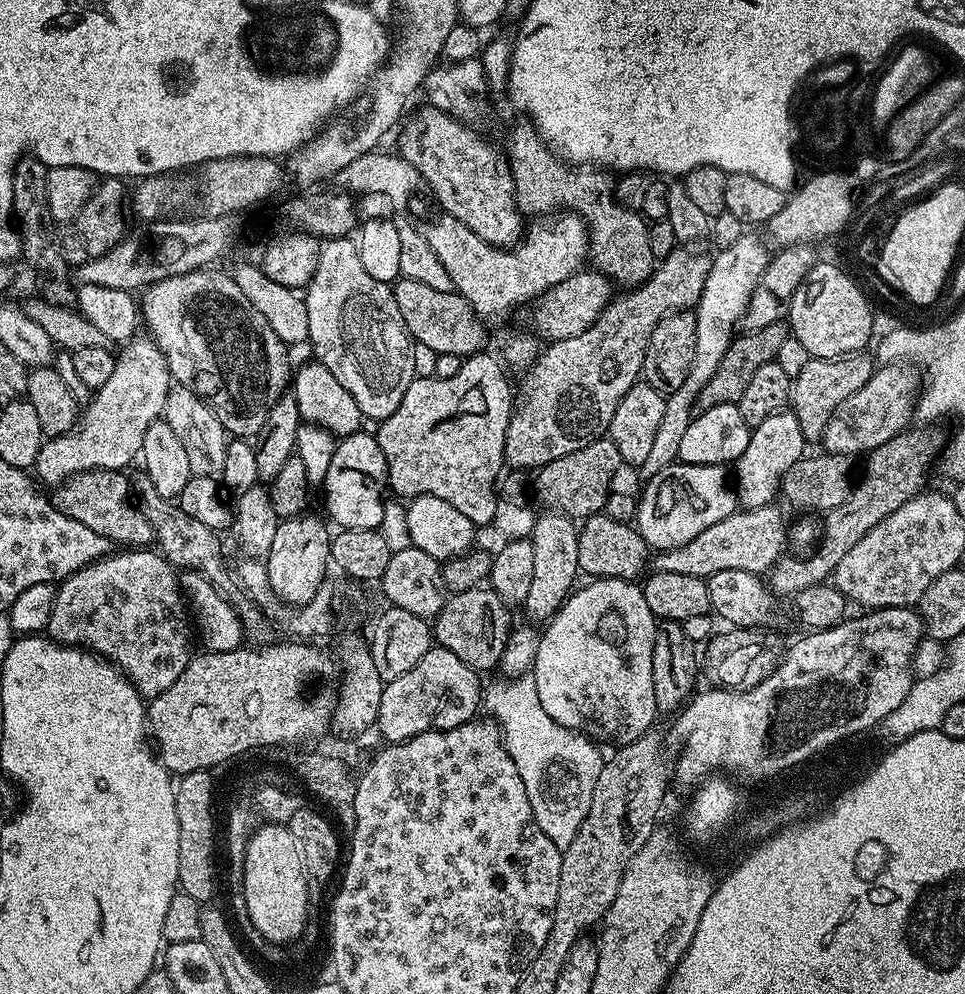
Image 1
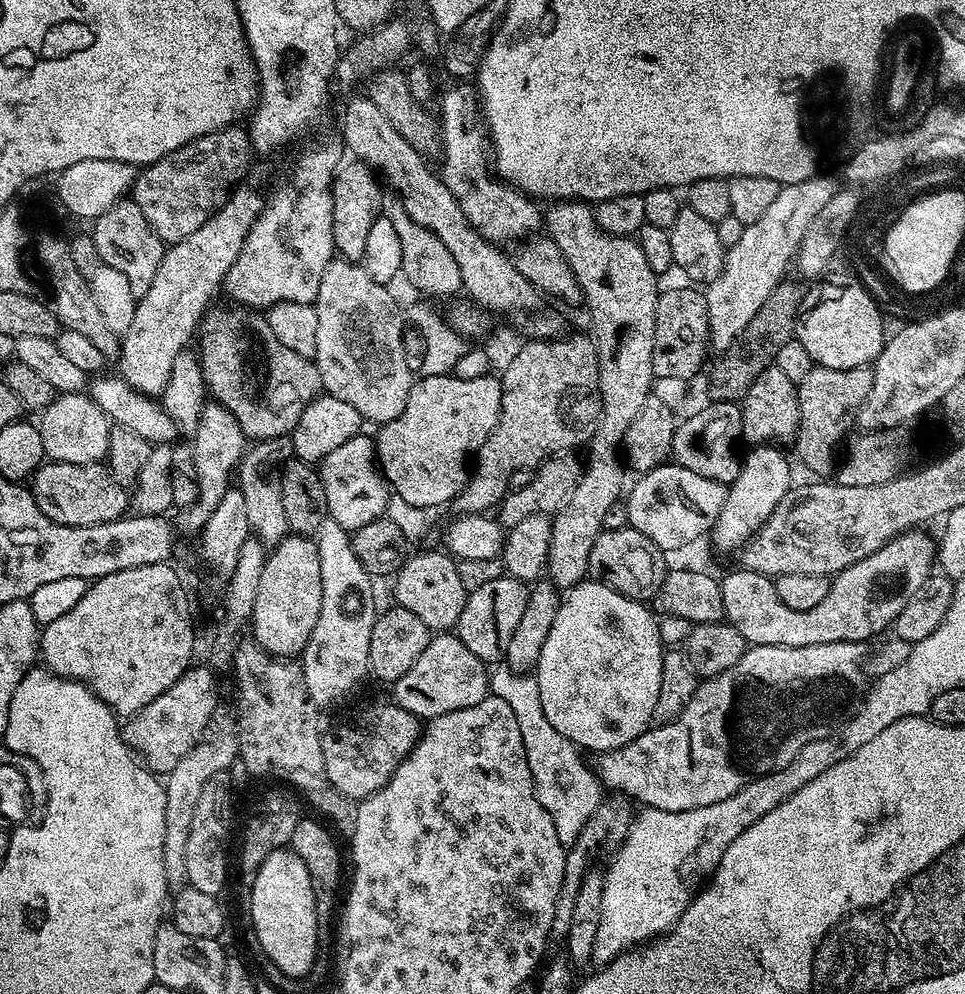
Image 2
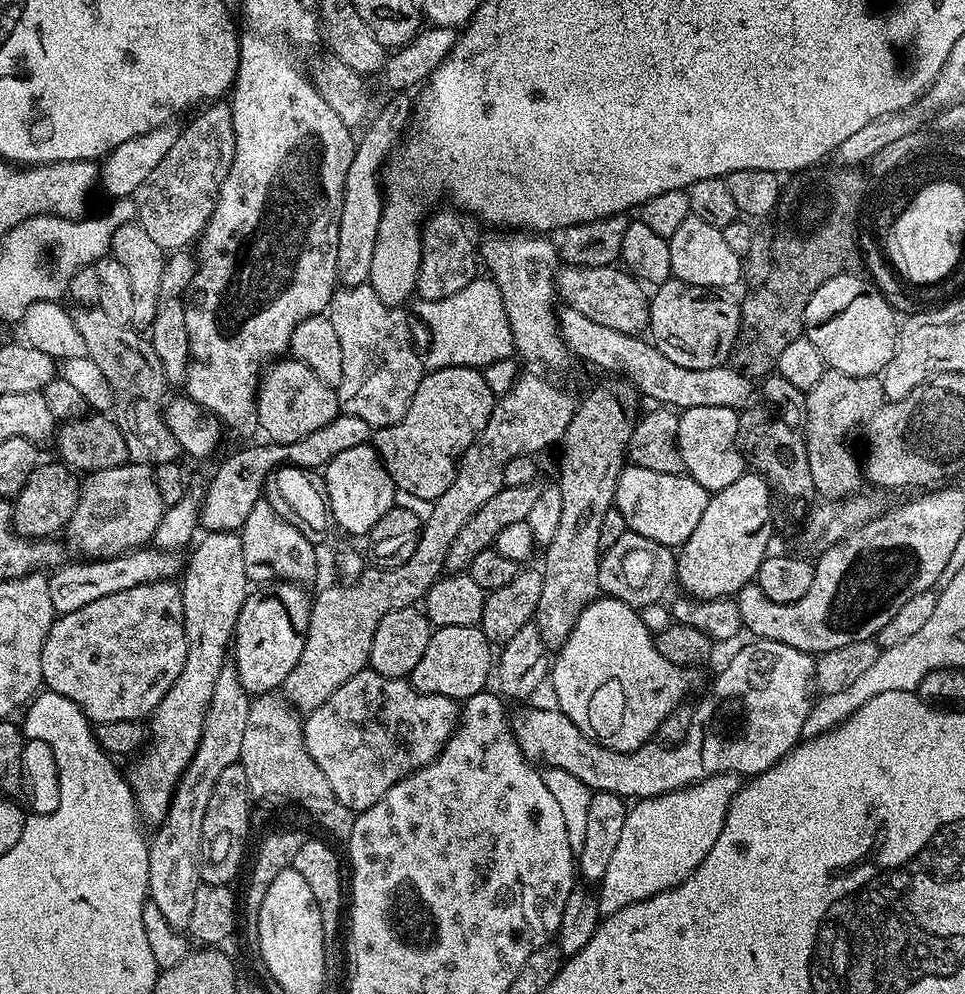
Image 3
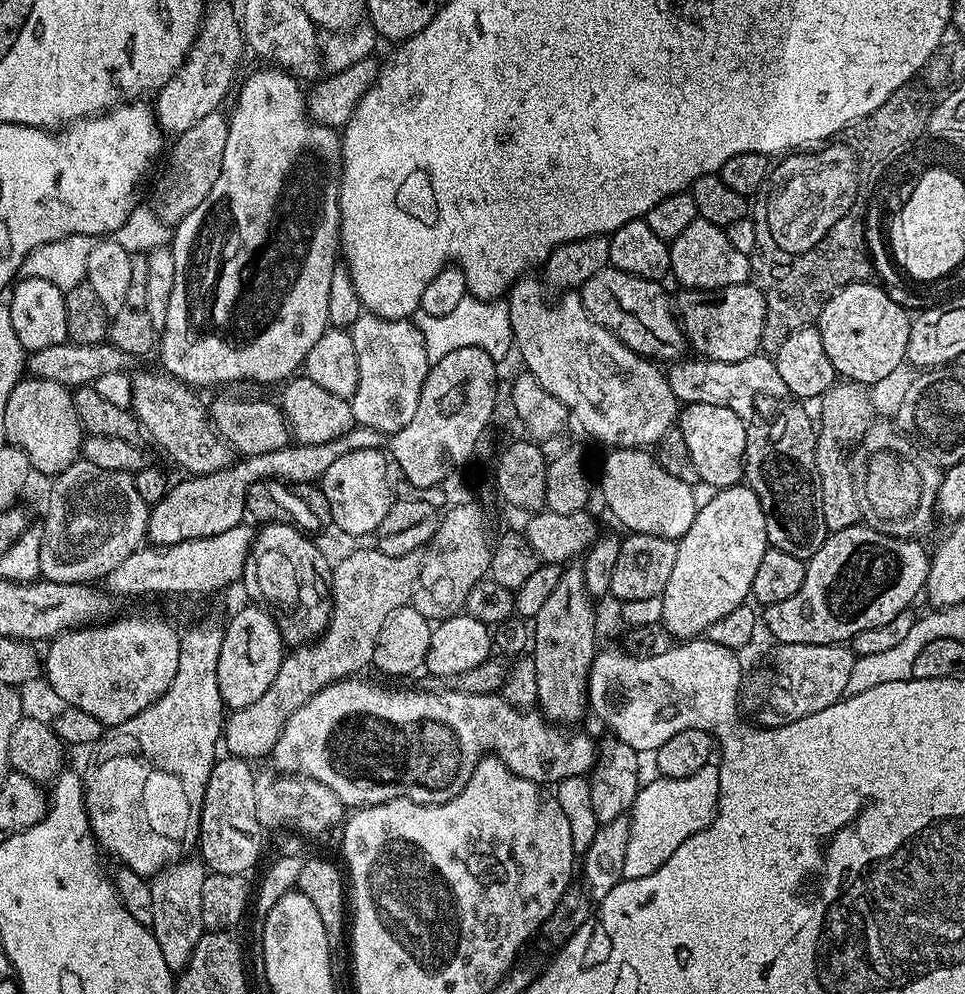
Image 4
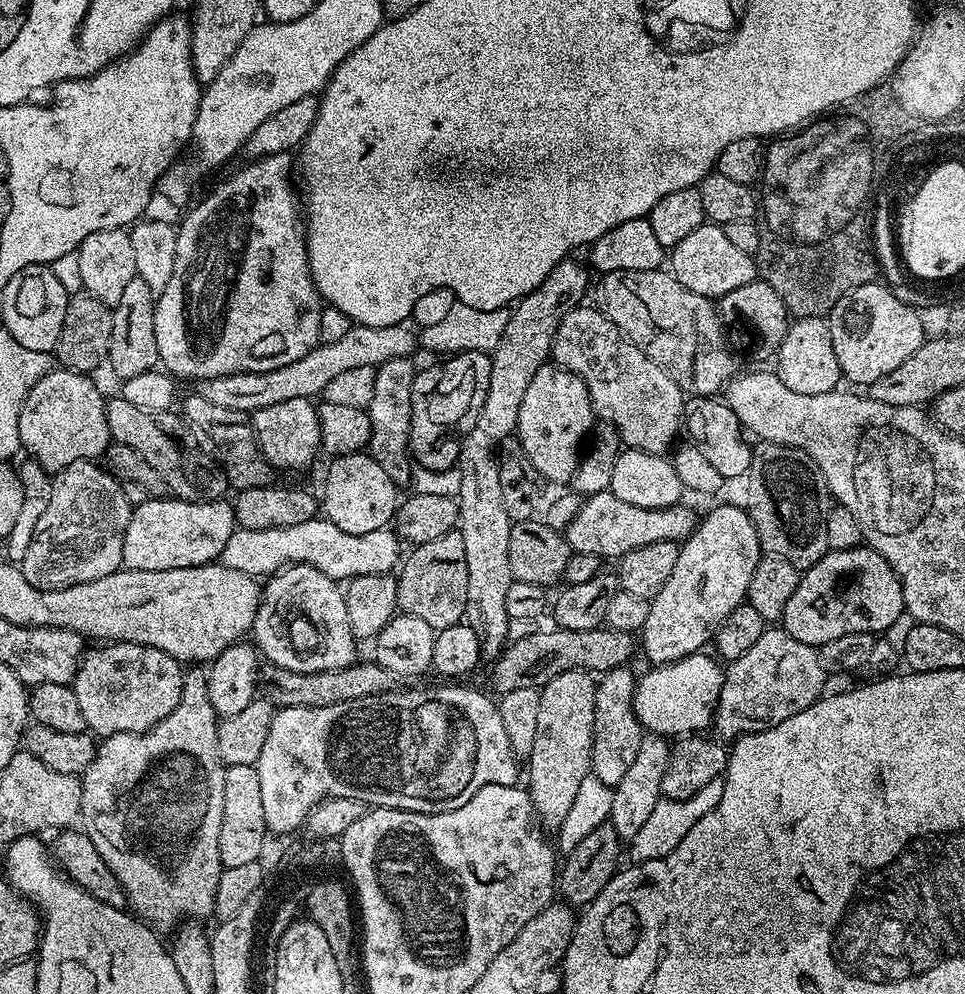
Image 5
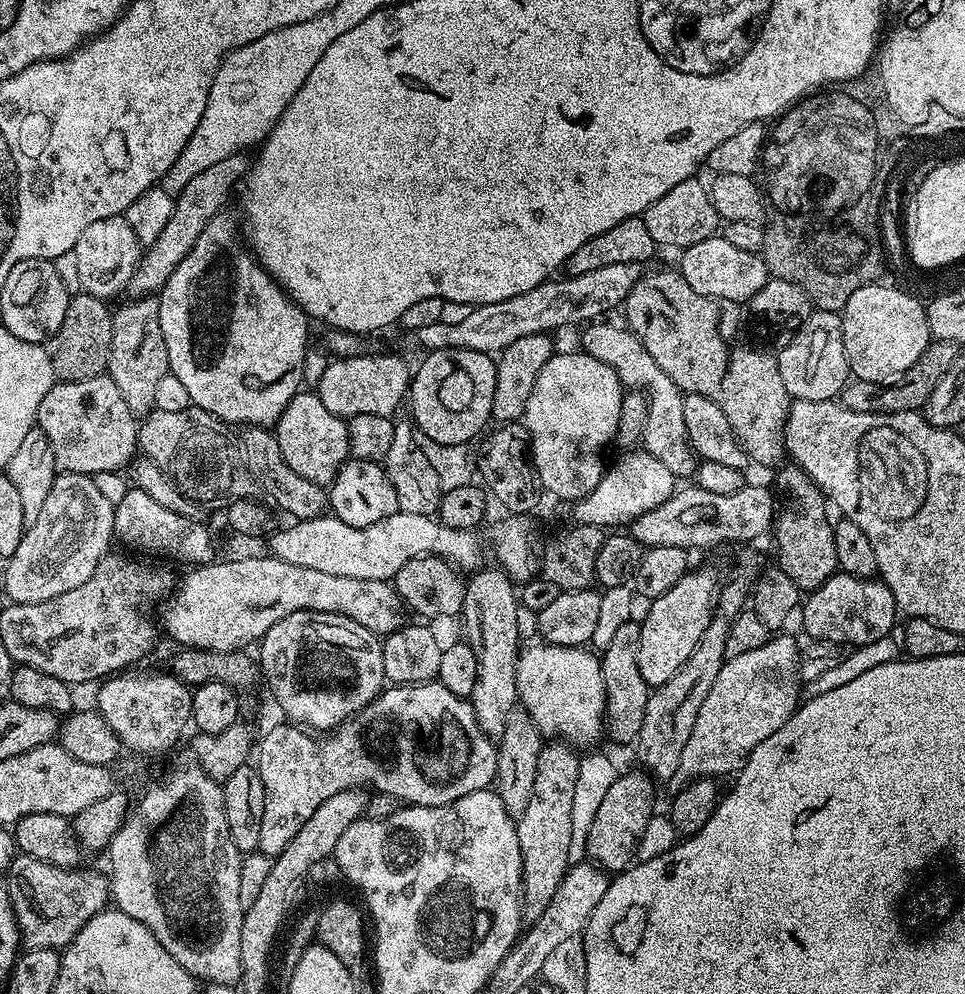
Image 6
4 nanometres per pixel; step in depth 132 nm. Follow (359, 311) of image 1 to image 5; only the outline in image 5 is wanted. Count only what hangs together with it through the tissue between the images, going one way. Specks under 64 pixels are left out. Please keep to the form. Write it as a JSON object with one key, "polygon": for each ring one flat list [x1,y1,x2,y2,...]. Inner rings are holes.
{"polygon":[[403,356,402,358,394,358,376,369,374,398,370,398,366,409,370,418,370,426,372,427,367,451,374,458,374,462,378,462,378,466,382,466,382,470,386,470,386,474,390,474,390,478,398,486,404,486,407,480,409,483,414,476,414,464,410,459,408,439,410,438,410,426,412,425,412,383,414,382,418,368,417,365,412,365,412,362,409,357]]}

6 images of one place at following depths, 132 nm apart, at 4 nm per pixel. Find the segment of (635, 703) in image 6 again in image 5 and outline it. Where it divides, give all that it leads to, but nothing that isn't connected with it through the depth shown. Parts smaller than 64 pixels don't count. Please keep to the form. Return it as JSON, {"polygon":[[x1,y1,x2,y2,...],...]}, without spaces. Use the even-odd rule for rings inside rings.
{"polygon":[[616,667,601,675,596,683,594,702,594,746,591,747,591,773,613,788,630,769,644,737,644,729,633,710,636,676,631,667]]}

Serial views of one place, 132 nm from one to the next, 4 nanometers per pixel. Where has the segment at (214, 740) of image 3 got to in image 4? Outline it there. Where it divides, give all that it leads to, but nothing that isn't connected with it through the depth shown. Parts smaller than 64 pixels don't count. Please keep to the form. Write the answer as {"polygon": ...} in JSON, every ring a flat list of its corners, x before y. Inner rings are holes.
{"polygon":[[185,858,169,864,150,880,154,898,154,922,150,931,158,942,158,950,162,950,162,958,166,958,166,966,170,966,174,974,183,972,194,954,194,946,198,946,206,931,202,922,202,882,205,875,206,869,199,859]]}

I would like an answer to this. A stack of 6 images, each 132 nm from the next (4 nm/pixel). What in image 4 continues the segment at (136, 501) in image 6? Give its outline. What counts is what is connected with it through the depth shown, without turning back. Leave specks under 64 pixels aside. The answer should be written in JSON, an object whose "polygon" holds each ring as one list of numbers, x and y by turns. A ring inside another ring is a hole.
{"polygon":[[354,426,342,438,334,438,334,442,322,442,321,444,298,444,289,443,287,448,269,450,266,454,254,454,246,456,229,463,227,468,214,474,205,476,192,476,184,478,181,484,173,483,168,489,168,496,162,498,162,502,151,505,148,513,148,534,147,539,153,545,161,548,169,548,172,544,177,544,183,540,193,540,194,538,210,538,214,534,222,534,222,530,230,530,238,526,246,516,246,494,250,486,259,480,283,480,286,484,293,486,304,486,300,484,315,485,326,474,326,469,334,463,334,458,342,458,342,454,353,452,359,448,380,448,381,437,365,430,359,426]]}

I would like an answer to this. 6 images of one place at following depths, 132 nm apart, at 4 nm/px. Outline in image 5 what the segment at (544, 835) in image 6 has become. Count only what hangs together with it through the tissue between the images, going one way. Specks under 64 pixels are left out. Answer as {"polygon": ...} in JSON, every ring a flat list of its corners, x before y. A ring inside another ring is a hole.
{"polygon":[[563,672,550,678,539,689,538,731,534,734,532,752,526,757,526,780,528,776,527,794,532,800,532,810,541,829,559,830,566,818,566,810,570,810,578,786,582,786,582,778,592,771,591,747,594,746,594,702,597,681,587,672]]}

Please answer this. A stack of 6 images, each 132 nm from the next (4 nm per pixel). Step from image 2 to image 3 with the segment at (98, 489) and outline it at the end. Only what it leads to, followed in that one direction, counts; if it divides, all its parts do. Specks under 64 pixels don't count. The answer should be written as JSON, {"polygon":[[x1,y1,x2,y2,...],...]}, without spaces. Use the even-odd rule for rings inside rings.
{"polygon":[[63,462,37,464,34,474,26,478,26,486,11,501,12,529,29,540,55,537,56,531,67,529,68,522,80,501,81,481,77,473]]}

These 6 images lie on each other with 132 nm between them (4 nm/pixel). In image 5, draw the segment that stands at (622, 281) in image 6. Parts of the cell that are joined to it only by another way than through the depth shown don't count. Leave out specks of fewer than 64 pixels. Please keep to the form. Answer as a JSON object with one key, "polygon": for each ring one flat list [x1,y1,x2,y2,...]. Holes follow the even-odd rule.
{"polygon":[[353,323,352,328,346,330,346,334,342,334,342,338,338,338,338,342,319,343,315,348,310,349,305,356,298,358,298,362,290,362,290,366,278,366,278,370,270,370,269,372,226,374,213,380,203,381,199,385,198,392,206,402,210,402,214,406,245,414,262,410,262,406,274,406,277,402,286,402,289,398,316,398,323,393,326,386,330,386,330,382,334,382,334,378,338,378,338,374,346,374,346,370,358,370,358,366,377,369,380,365,390,362,394,358,411,357,412,351,417,351,418,336,415,331,411,332,408,327,407,323,395,324,394,326,366,326,365,324]]}

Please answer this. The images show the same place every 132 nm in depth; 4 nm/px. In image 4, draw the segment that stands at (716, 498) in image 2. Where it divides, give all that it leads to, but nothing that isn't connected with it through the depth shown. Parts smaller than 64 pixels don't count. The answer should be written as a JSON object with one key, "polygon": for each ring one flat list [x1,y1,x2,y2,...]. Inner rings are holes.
{"polygon":[[611,449,604,462,602,490,609,510,631,533,679,540,690,528,698,507,695,489,669,474,655,455,643,449]]}

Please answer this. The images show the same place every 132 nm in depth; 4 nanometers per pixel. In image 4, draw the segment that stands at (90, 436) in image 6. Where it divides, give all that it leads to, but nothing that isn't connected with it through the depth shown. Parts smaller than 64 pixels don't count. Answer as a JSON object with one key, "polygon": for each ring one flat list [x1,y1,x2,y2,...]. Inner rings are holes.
{"polygon":[[35,378,20,379,10,391,6,410,2,413,2,420,4,420,3,439,9,444,18,446,26,453,33,473,41,472,42,475,48,476,47,478,55,478,62,470,69,468,74,461,81,459,80,447,84,445,86,433,80,424,72,394,73,389,67,388,65,384]]}

